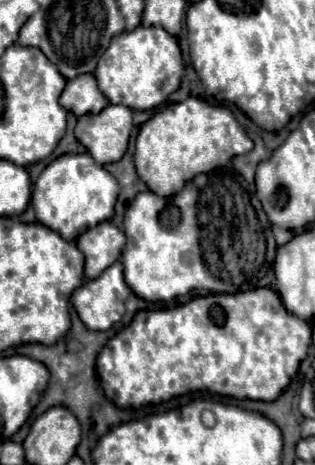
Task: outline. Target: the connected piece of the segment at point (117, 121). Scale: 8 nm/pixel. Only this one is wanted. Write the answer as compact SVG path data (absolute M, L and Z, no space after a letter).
M110 103L96 115L86 113L78 117L74 133L76 139L88 149L92 159L106 165L122 159L133 128L133 110Z

